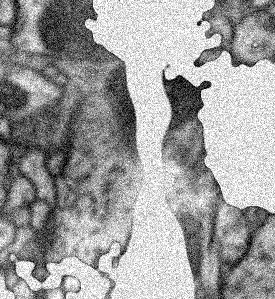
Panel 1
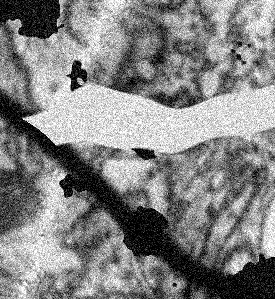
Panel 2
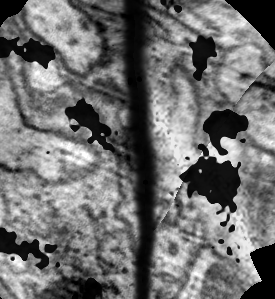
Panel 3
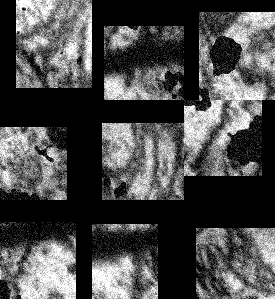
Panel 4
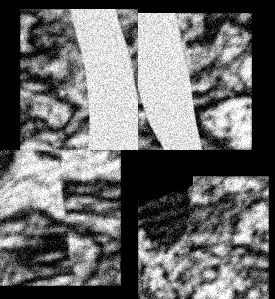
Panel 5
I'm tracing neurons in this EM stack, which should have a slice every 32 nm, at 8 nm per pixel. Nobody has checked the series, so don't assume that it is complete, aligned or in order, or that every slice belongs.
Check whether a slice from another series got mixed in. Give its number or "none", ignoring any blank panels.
1

